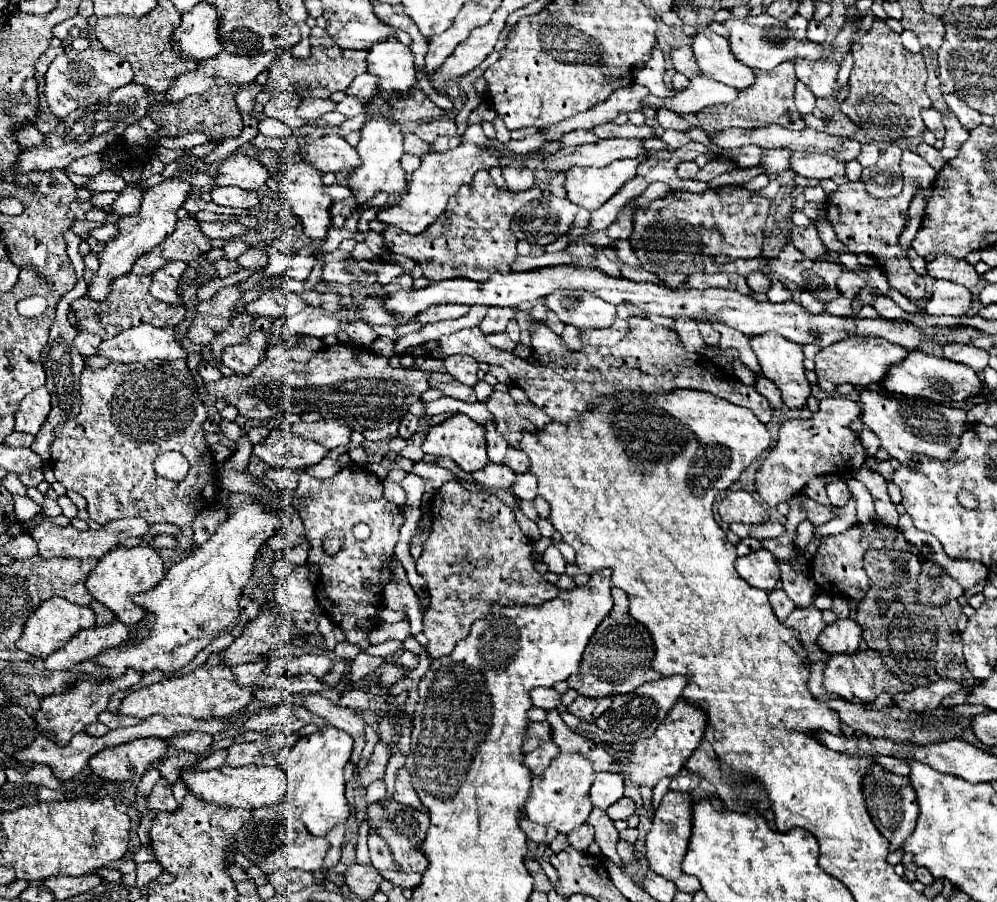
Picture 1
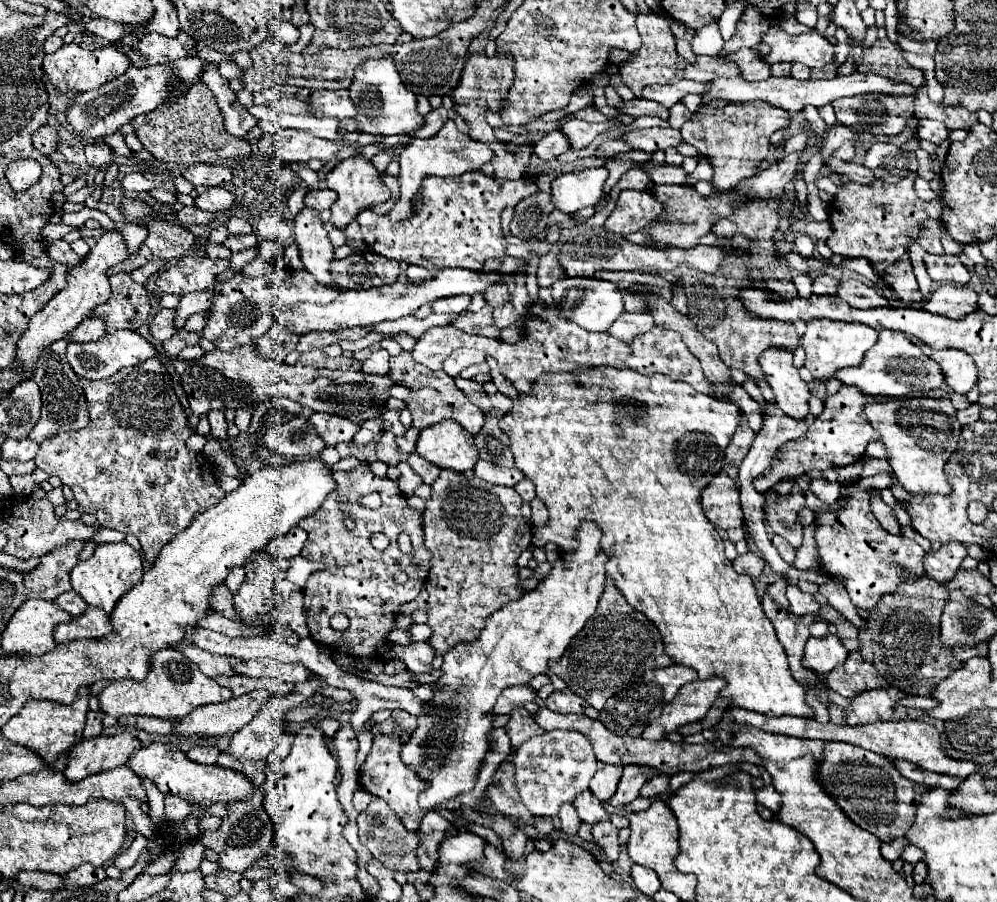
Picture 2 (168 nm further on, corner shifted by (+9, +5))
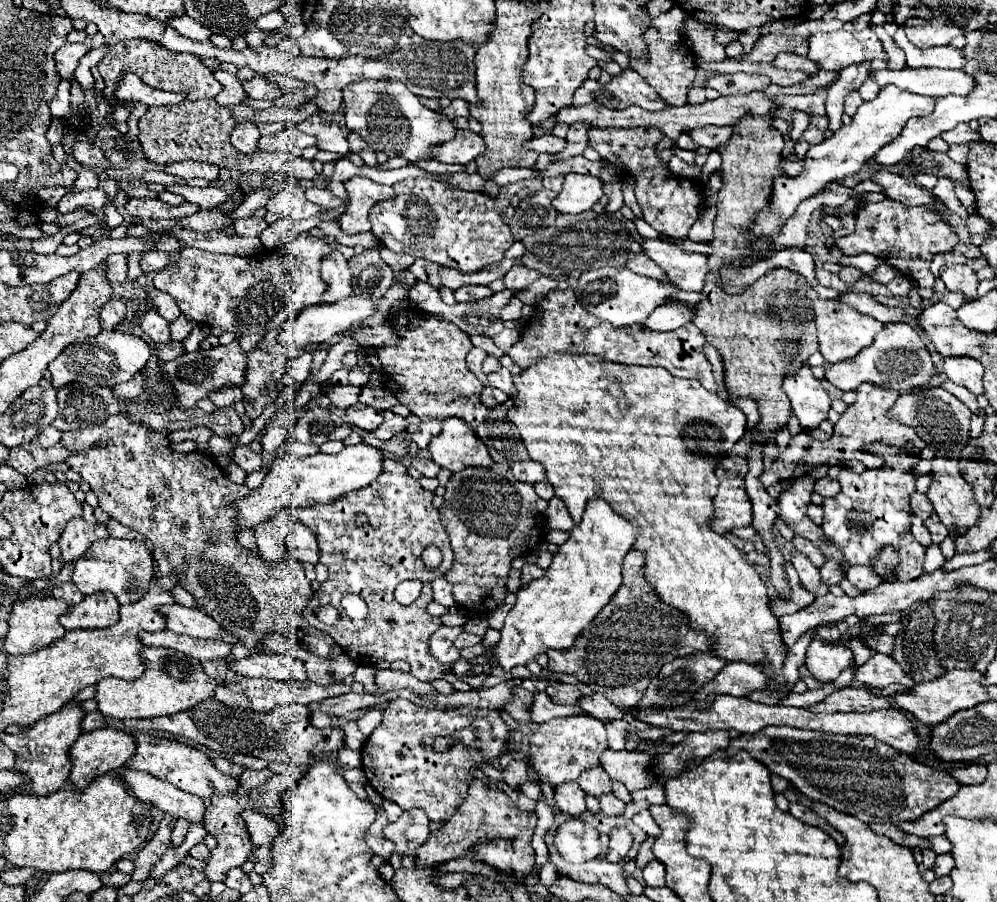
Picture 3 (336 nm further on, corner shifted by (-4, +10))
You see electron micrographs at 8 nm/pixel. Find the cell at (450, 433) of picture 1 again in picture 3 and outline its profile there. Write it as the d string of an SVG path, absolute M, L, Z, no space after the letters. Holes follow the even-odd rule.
M459 418L443 420L443 430L429 442L429 452L435 464L459 472L467 466L491 466L493 460L487 452L487 446L473 428Z

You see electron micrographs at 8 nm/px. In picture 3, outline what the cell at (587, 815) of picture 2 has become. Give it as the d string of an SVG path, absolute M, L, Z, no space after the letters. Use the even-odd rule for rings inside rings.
M601 766L583 772L583 776L579 776L577 784L581 786L581 790L585 794L595 796L595 798L605 796L607 792L611 792L611 778L607 776L607 772Z

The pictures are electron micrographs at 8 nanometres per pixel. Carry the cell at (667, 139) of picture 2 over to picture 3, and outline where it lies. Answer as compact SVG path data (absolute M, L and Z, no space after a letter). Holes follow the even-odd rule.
M707 126L707 128L695 128L695 132L687 132L687 134L697 146L707 146L709 150L715 150L717 146L729 140L729 136L733 134L733 128L731 126Z

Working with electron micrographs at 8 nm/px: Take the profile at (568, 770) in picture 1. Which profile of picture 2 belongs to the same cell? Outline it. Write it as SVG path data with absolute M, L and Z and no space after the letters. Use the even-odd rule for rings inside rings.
M546 731L524 741L514 751L516 765L516 787L522 803L534 815L556 815L560 805L574 801L582 789L588 789L588 781L596 769L596 755L586 735L578 731Z

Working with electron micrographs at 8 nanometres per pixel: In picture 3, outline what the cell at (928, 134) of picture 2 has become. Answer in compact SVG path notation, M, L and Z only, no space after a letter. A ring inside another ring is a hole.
M959 124L957 128L953 128L951 132L943 132L941 138L947 144L969 144L973 140L981 140L981 136L969 128L969 124Z

